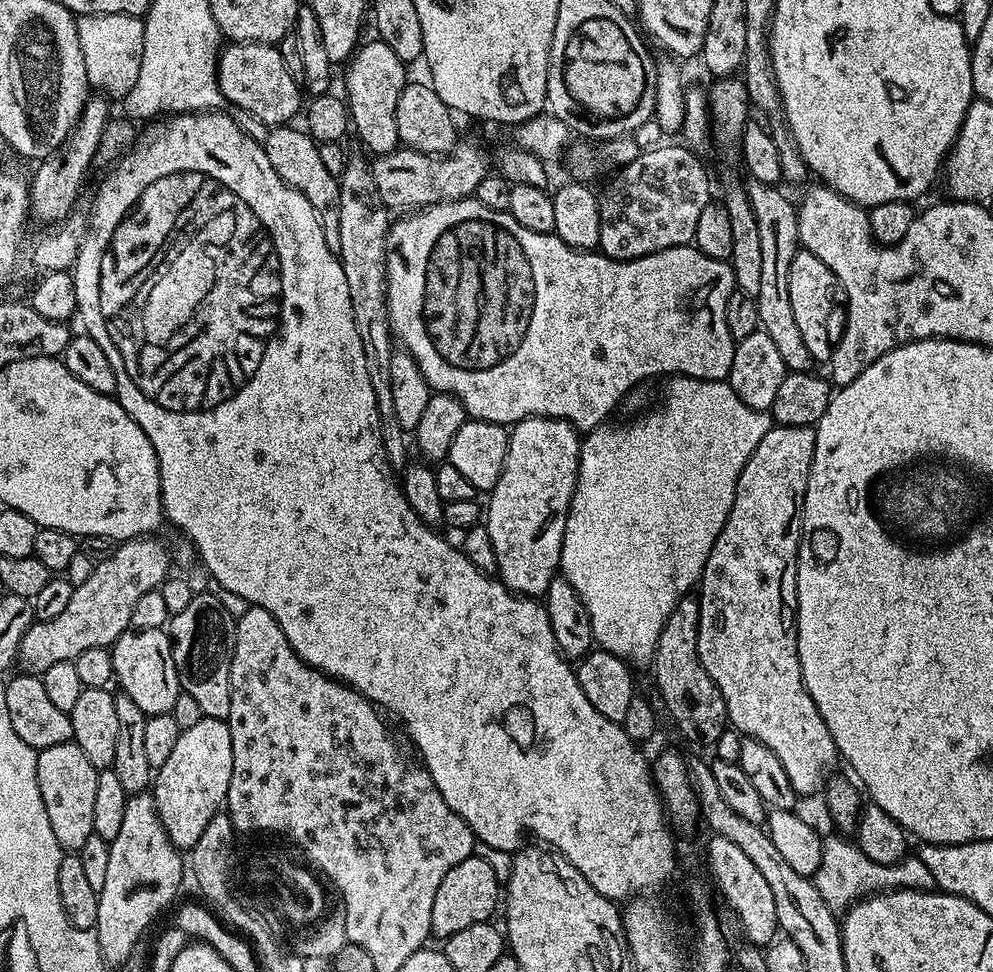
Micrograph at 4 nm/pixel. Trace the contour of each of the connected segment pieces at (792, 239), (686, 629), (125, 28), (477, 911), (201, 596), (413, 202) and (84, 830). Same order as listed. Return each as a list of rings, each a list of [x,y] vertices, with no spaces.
[[[749,183],[746,193],[749,204],[758,222],[758,235],[762,242],[762,282],[756,297],[760,328],[770,338],[782,354],[782,362],[788,372],[807,372],[813,367],[814,361],[810,350],[806,350],[806,341],[798,331],[798,322],[794,319],[794,309],[790,306],[790,262],[798,251],[800,235],[798,234],[798,218],[796,204],[788,201],[774,184]]]
[[[685,598],[680,601],[670,618],[666,618],[666,626],[662,626],[662,634],[656,643],[656,688],[676,723],[676,728],[688,740],[696,744],[715,745],[716,739],[729,727],[726,702],[714,686],[710,674],[702,666],[698,658],[698,622],[700,606],[695,599]]]
[[[126,14],[80,16],[76,29],[78,42],[82,46],[82,58],[86,62],[86,78],[89,85],[97,93],[113,101],[123,101],[130,94],[134,82],[138,82],[138,70],[142,67],[143,19]]]
[[[478,855],[467,856],[446,878],[442,878],[442,886],[438,886],[438,894],[434,894],[434,910],[430,910],[430,922],[432,923],[432,936],[447,938],[450,934],[458,934],[458,930],[466,930],[466,926],[475,924],[486,924],[493,919],[492,915],[497,915],[498,905],[502,900],[502,882],[490,870],[490,862],[486,862]]]
[[[200,590],[190,598],[186,610],[171,617],[167,625],[180,691],[198,701],[204,717],[227,721],[230,714],[230,666],[234,658],[236,622],[214,594]]]
[[[461,139],[452,151],[444,156],[422,154],[413,148],[399,147],[396,151],[377,156],[371,161],[372,173],[378,194],[384,207],[389,210],[415,210],[443,200],[462,200],[471,197],[478,182],[490,171],[490,156],[484,153],[480,144]]]
[[[75,742],[39,749],[36,765],[38,790],[42,794],[42,806],[46,806],[46,815],[50,817],[50,830],[54,830],[54,838],[58,838],[61,849],[79,850],[86,838],[94,834],[98,770]]]

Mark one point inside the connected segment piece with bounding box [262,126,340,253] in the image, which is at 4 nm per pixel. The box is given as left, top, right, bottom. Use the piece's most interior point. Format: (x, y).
(296, 156)

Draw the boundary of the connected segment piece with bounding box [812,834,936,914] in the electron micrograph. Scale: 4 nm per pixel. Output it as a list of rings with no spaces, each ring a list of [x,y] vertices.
[[[838,834],[825,835],[822,838],[822,857],[818,870],[812,877],[813,884],[821,894],[822,900],[835,913],[847,911],[859,899],[881,891],[891,891],[898,888],[915,888],[916,891],[933,891],[935,880],[928,867],[916,854],[908,854],[898,864],[876,864],[862,852],[853,841],[846,841]]]

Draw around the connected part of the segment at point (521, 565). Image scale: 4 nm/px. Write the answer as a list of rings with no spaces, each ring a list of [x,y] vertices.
[[[528,416],[525,420],[511,425],[506,462],[502,466],[498,482],[487,497],[489,500],[488,508],[486,504],[486,527],[490,534],[490,542],[494,542],[498,578],[517,595],[543,597],[551,580],[556,577],[561,558],[562,538],[566,534],[568,507],[574,498],[581,439],[581,433],[576,431],[573,424],[553,416]]]

